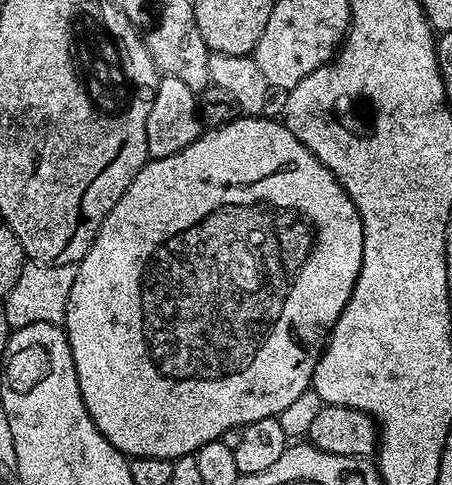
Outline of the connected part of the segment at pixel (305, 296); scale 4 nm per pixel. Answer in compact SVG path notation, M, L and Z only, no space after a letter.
M241 115L235 121L231 121L229 125L213 128L209 132L212 133L209 137L208 134L201 135L194 143L190 143L190 147L186 147L178 155L170 155L166 159L158 159L157 161L149 160L148 164L138 171L138 175L130 183L130 187L122 195L122 199L118 199L118 203L114 203L114 207L106 215L94 243L76 265L76 278L74 279L74 287L70 287L70 299L66 303L66 315L62 322L62 328L68 335L70 351L78 375L78 387L82 391L86 411L90 411L90 419L94 419L98 431L102 431L105 439L119 453L125 454L129 458L167 457L175 459L186 457L195 454L196 450L202 448L206 443L220 440L222 433L229 430L230 427L246 426L258 419L275 417L286 410L286 407L290 406L290 403L293 403L298 395L302 395L303 392L310 389L312 376L316 370L316 364L320 361L320 355L324 351L328 335L338 323L338 319L354 291L354 283L358 279L358 271L362 267L362 243L364 242L364 228L362 227L362 219L358 215L358 207L354 207L350 195L346 195L346 191L340 186L335 175L288 130L287 125L279 120L276 120L277 122L267 121L266 118L267 116L264 115L259 117Z

